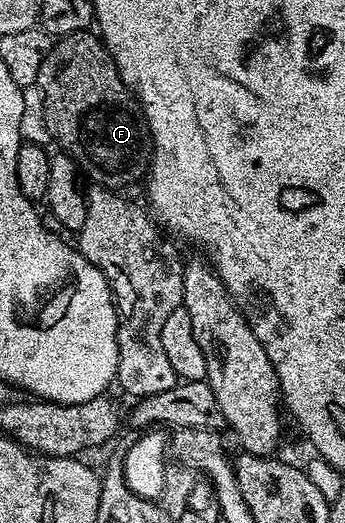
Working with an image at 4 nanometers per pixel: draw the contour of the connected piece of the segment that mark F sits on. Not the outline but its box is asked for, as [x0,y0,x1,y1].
[35,31,152,191]

